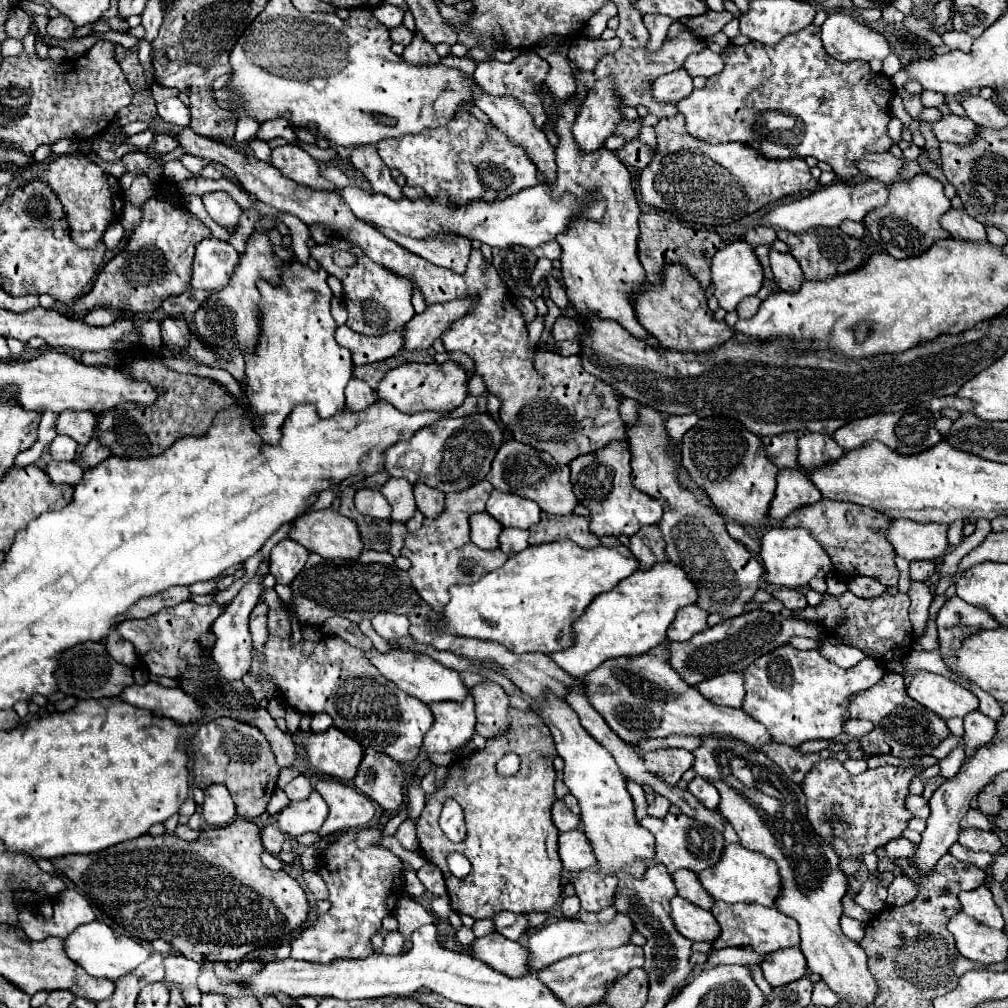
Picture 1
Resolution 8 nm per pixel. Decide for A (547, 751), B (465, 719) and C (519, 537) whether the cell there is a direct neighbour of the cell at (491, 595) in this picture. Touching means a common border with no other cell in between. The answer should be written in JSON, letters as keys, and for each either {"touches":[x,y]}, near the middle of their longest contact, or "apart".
{"A":"apart","B":"apart","C":{"touches":[519,551]}}

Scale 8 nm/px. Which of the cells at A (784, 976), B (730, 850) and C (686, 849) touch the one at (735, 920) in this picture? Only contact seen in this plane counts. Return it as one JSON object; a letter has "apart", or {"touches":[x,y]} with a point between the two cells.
{"A":{"touches":[784,947]},"B":{"touches":[743,902]},"C":"apart"}

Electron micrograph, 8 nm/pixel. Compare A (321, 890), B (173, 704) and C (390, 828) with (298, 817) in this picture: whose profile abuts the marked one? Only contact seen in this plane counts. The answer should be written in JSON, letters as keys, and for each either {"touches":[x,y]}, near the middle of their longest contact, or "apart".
{"A":"apart","B":"apart","C":"apart"}

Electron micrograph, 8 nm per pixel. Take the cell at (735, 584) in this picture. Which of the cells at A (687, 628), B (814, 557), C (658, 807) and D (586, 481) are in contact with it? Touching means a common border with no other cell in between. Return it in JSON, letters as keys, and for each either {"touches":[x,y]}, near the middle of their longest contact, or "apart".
{"A":{"touches":[701,608]},"B":{"touches":[762,567]},"C":"apart","D":{"touches":[639,489]}}

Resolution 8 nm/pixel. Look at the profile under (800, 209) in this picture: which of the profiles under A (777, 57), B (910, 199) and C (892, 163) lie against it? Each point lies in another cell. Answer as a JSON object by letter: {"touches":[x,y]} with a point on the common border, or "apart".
{"A":{"touches":[849,180]},"B":{"touches":[879,205]},"C":{"touches":[877,179]}}

